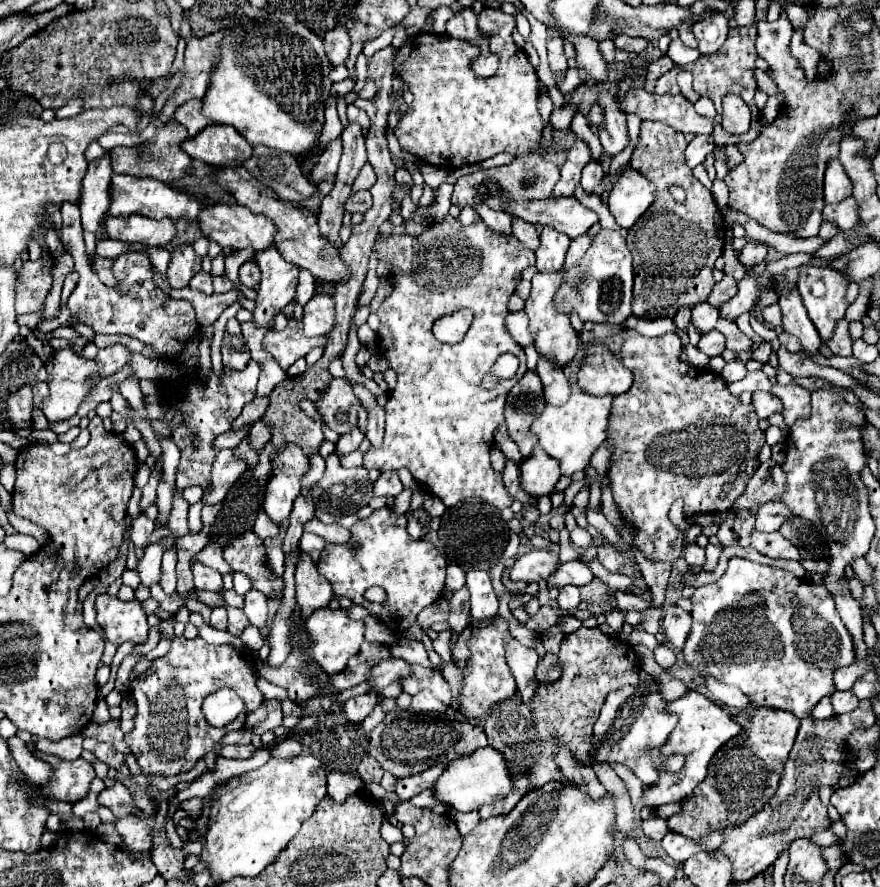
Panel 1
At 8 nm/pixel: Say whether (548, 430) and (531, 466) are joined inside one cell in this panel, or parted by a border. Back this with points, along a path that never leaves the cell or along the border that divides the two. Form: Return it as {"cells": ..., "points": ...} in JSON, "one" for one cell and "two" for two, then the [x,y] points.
{"cells":"two","points":[[538,443],[544,449],[545,454],[548,454],[552,459],[556,459],[559,463],[561,476]]}

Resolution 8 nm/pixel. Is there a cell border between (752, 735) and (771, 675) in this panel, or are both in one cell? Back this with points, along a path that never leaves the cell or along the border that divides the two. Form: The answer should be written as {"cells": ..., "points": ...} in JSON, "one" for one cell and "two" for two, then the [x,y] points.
{"cells":"two","points":[[751,707],[769,707],[789,711],[794,713],[794,715],[799,720],[801,720]]}

